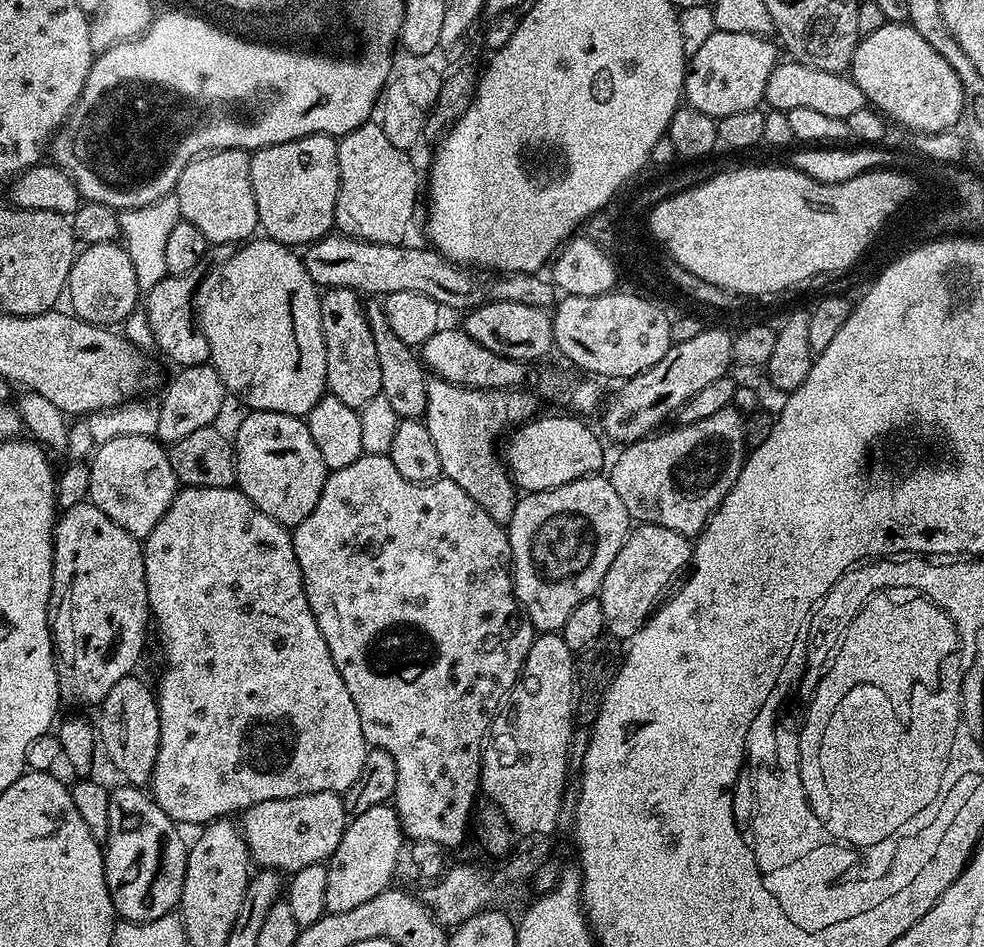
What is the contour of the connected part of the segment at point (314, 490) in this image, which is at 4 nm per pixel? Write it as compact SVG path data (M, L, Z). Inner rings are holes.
M255 410L247 414L237 426L236 436L234 432L236 484L262 514L270 514L291 530L318 506L330 469L322 462L322 454L318 454L318 446L314 446L314 438L310 438L308 425L301 417Z

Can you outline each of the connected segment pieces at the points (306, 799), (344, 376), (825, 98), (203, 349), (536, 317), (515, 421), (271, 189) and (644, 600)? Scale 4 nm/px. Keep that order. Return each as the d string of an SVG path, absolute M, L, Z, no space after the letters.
M315 792L294 798L258 802L242 814L242 831L249 857L261 869L291 874L302 866L324 864L338 850L344 828L350 819L344 811L343 799L335 792Z
M330 288L320 298L320 321L326 346L326 388L338 402L357 410L364 408L382 386L382 369L378 366L378 350L374 350L374 334L368 325L365 305L350 288Z
M788 58L777 63L776 68L770 74L766 82L764 100L769 109L777 112L798 110L798 106L806 110L815 110L821 114L827 114L829 118L842 118L848 120L850 114L866 107L866 101L862 90L853 82L851 75L839 72L827 72L826 70L814 70L814 66L799 64L797 60Z
M203 259L198 262L198 266L194 266L194 270L186 274L164 276L158 286L147 289L146 299L142 304L152 331L153 345L157 349L160 347L166 355L172 356L173 362L180 368L209 363L208 343L206 338L200 335L194 319L194 297L197 288L205 283L207 276L204 275L208 272L208 263L207 259Z
M493 300L471 309L465 316L468 317L462 321L464 331L470 334L470 338L474 338L474 342L482 342L486 350L494 350L494 354L529 362L553 351L552 318L543 308Z
M435 378L427 381L427 387L426 410L422 419L430 430L430 439L438 449L443 475L449 480L458 482L458 486L462 486L462 490L466 490L466 494L470 494L470 498L474 498L474 502L478 502L478 506L482 506L482 510L490 514L490 518L494 518L499 524L507 525L516 509L518 489L512 483L512 478L508 475L507 467L498 455L497 449L496 452L492 449L492 443L495 442L496 436L503 437L509 430L537 415L535 398L520 388L463 388Z
M314 134L257 148L251 153L250 182L263 235L279 244L307 246L333 231L340 189L337 141Z
M637 523L625 538L622 550L618 550L618 558L610 562L606 578L602 578L598 599L607 635L617 636L621 642L631 640L669 591L668 583L689 567L693 555L689 537L666 530L666 526Z

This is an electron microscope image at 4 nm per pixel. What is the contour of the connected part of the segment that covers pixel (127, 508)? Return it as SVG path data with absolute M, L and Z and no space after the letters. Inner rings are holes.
M126 434L122 438L110 438L110 442L99 445L96 454L89 461L89 501L98 506L110 522L118 522L126 534L130 534L141 542L148 539L150 530L162 522L162 514L170 510L170 506L178 491L178 481L174 470L170 466L168 448L159 440L150 436L139 436L138 434Z

